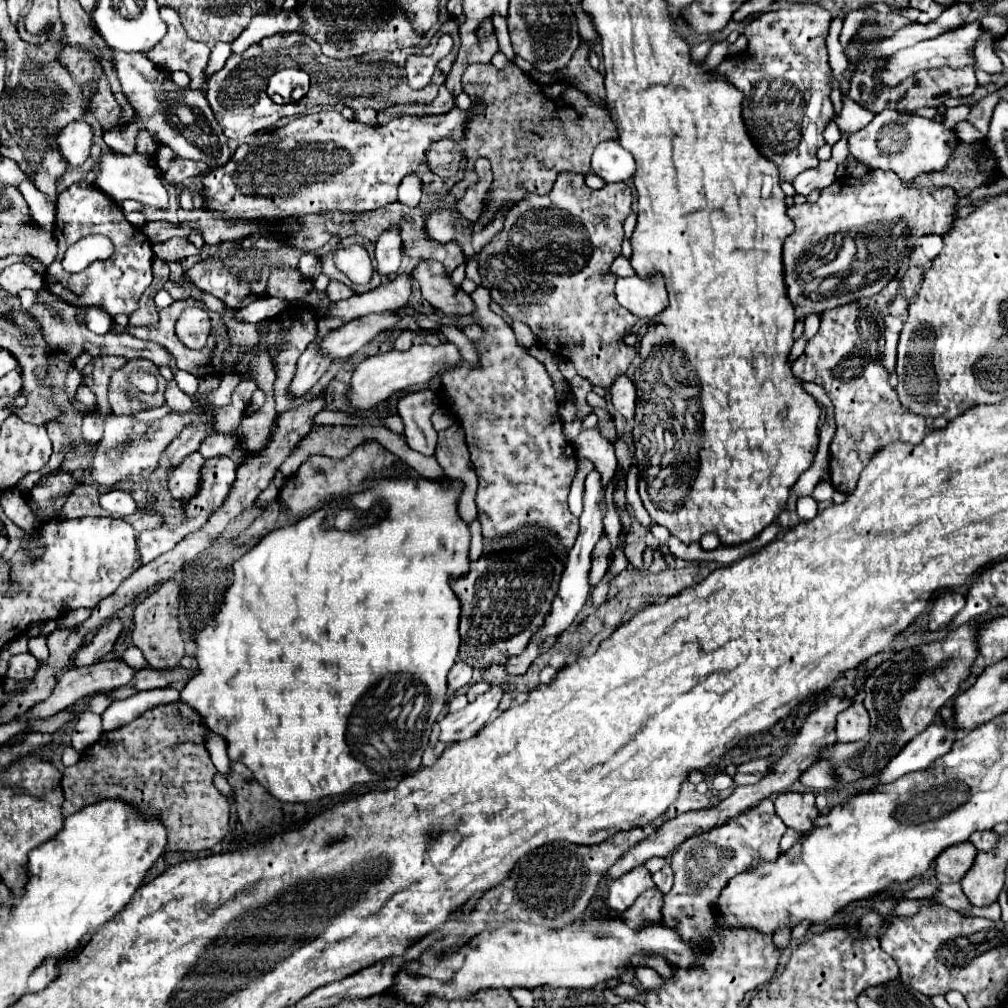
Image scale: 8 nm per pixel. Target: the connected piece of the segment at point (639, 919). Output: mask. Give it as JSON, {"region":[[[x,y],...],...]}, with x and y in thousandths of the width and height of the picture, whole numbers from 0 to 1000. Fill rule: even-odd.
{"region":[[[648,881],[636,887],[636,891],[632,891],[632,895],[624,903],[620,903],[616,911],[624,917],[624,921],[636,923],[642,917],[656,915],[656,899],[658,899],[658,887],[652,881]]]}

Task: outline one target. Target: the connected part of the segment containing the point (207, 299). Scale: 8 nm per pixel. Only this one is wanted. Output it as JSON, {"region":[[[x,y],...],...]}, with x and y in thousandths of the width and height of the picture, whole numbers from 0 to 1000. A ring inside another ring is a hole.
{"region":[[[199,290],[199,298],[203,300],[203,304],[205,304],[207,308],[211,308],[211,310],[217,310],[217,312],[221,312],[221,310],[223,310],[223,304],[221,304],[221,300],[219,300],[217,296],[213,296],[211,292]]]}

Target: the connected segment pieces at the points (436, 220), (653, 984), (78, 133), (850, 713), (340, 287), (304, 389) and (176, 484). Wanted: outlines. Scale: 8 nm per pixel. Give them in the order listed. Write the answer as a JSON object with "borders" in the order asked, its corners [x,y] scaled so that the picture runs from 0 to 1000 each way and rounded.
{"borders":[[[[432,208],[432,210],[426,212],[426,216],[422,220],[422,230],[432,240],[441,242],[441,240],[447,240],[451,236],[451,230],[453,230],[451,220],[459,222],[459,218],[453,210],[449,210],[449,208]]],[[[630,958],[628,962],[630,962],[630,968],[632,968],[632,972],[636,974],[636,978],[640,982],[642,980],[652,980],[656,976],[656,970],[654,970],[654,966],[650,962],[646,962],[642,958]]],[[[70,121],[57,133],[57,149],[68,167],[80,165],[90,149],[90,125],[84,121]]],[[[846,696],[830,710],[830,736],[856,734],[862,726],[862,708],[854,696]]],[[[329,278],[324,284],[322,291],[326,294],[328,299],[336,299],[344,297],[351,293],[351,290],[336,279]]],[[[311,345],[303,347],[303,351],[299,351],[299,355],[295,359],[295,369],[287,381],[287,391],[291,391],[293,395],[303,393],[320,373],[320,369],[326,365],[326,361],[328,359],[324,355],[314,355],[314,351],[311,351]]],[[[193,448],[193,450],[188,450],[170,470],[170,476],[168,476],[168,486],[172,490],[172,494],[176,496],[182,496],[182,494],[189,494],[191,490],[195,490],[195,482],[199,478],[197,474],[197,466],[201,462],[203,454]]]]}

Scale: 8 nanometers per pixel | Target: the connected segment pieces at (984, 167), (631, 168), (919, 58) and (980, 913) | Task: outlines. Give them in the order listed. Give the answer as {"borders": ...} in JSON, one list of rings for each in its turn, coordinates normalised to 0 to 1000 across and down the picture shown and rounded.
{"borders":[[[[951,141],[945,157],[934,171],[922,171],[922,185],[943,185],[951,196],[957,196],[965,187],[993,177],[991,163],[977,141]]],[[[602,139],[590,145],[586,157],[586,169],[602,183],[620,181],[630,173],[630,161],[628,155],[614,145],[614,141]]],[[[957,24],[945,32],[938,32],[930,38],[924,38],[924,40],[916,40],[916,42],[910,42],[908,46],[904,48],[896,48],[892,52],[888,52],[886,56],[880,56],[878,58],[878,65],[876,67],[870,67],[866,77],[870,79],[870,85],[868,85],[868,91],[874,87],[874,85],[890,85],[894,83],[898,77],[914,71],[914,69],[922,69],[922,67],[934,67],[934,65],[943,65],[943,67],[949,67],[949,65],[965,65],[967,63],[967,56],[963,54],[963,50],[969,46],[971,38],[975,34],[975,28],[971,24]]],[[[985,895],[983,899],[968,900],[965,899],[963,903],[951,903],[953,908],[983,911],[983,913],[991,913],[993,911],[993,901],[991,901],[991,895]]]]}

